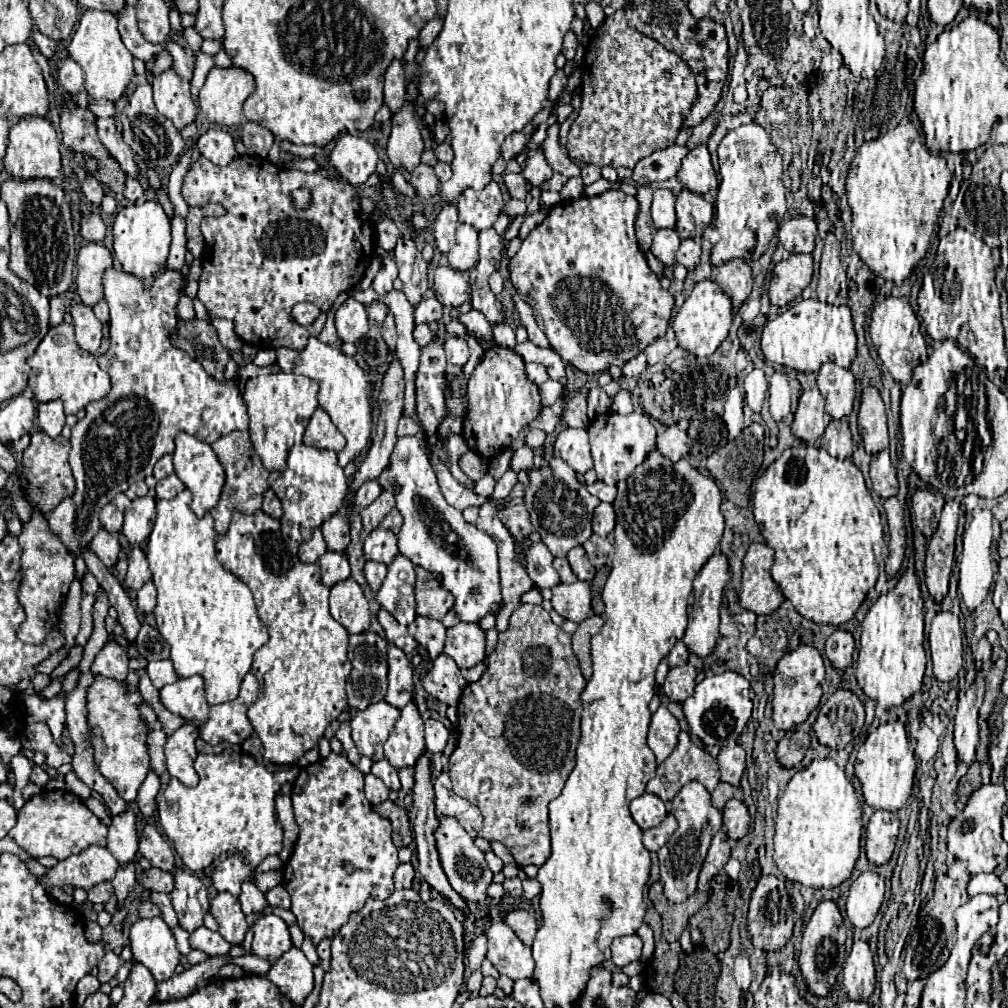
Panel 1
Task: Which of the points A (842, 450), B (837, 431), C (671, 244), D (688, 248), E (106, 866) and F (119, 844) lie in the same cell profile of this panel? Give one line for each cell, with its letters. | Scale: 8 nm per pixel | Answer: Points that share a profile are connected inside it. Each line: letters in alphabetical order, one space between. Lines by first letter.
A B
C
D
E
F

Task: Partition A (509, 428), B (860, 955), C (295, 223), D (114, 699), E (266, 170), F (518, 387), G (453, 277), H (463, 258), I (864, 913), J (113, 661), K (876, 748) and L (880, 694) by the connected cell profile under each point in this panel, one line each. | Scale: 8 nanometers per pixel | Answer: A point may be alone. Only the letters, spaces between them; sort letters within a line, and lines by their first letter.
A F
B
C E
D
G
H
I
J
K
L

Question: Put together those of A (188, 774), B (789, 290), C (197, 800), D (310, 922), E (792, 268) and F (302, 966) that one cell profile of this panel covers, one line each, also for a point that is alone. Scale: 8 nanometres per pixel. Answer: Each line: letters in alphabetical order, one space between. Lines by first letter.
A
B E
C
D
F

